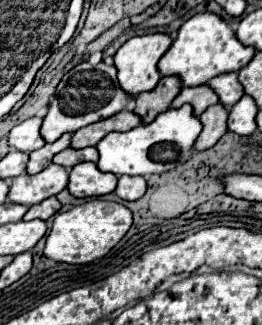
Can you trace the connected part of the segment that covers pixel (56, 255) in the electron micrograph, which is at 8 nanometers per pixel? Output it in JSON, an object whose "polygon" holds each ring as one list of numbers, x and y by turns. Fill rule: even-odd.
{"polygon":[[90,198,84,204,72,206,66,212,58,212,54,216,52,230,46,238,44,254,52,260,68,262,68,264,88,264,102,256,106,256,120,238,132,226,132,212,118,202,104,200,104,198]]}

